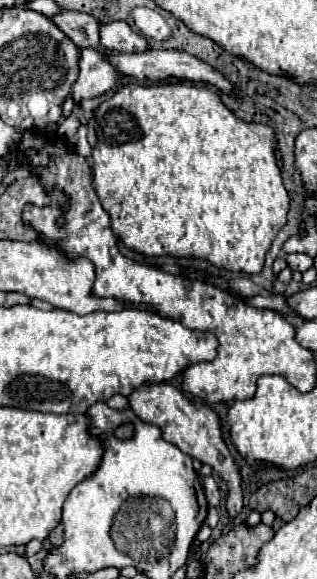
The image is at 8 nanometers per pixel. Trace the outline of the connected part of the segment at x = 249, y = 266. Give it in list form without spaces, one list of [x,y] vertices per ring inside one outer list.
[[[165,83],[165,85],[125,85],[119,89],[111,99],[103,101],[93,117],[87,123],[89,129],[89,143],[93,149],[93,187],[101,199],[103,209],[111,215],[113,233],[123,241],[125,247],[143,253],[143,255],[173,255],[173,257],[197,257],[213,263],[219,269],[227,271],[243,271],[247,275],[257,275],[263,269],[265,253],[271,247],[277,231],[287,221],[289,211],[289,195],[281,181],[281,171],[275,159],[275,135],[273,129],[261,123],[245,123],[237,119],[221,101],[219,93],[199,85],[185,85],[185,83]]]

